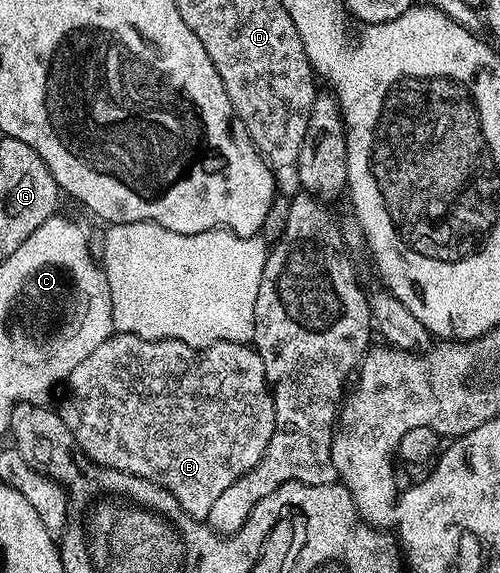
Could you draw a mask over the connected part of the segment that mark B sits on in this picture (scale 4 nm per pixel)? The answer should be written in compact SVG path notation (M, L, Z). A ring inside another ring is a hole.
M114 332L71 371L69 391L59 405L59 413L72 428L80 453L90 462L151 480L171 491L192 518L204 519L223 491L261 459L271 440L275 408L265 381L263 360L252 345L244 342L194 348L175 340L152 342Z

